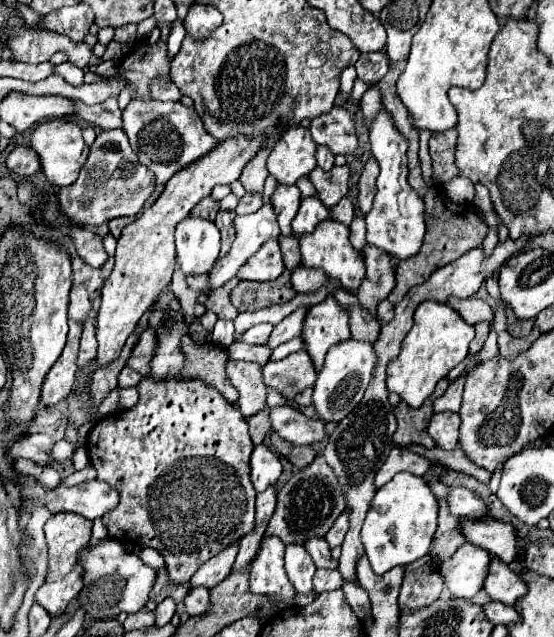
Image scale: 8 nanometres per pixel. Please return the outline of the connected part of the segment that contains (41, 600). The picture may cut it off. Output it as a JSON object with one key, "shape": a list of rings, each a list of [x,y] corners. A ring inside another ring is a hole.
{"shape":[[[52,514],[44,524],[46,542],[48,542],[48,574],[44,584],[36,592],[36,604],[40,604],[52,618],[62,616],[66,606],[78,596],[82,590],[82,568],[76,560],[78,550],[82,550],[90,542],[92,522],[84,520],[78,514]]]}

